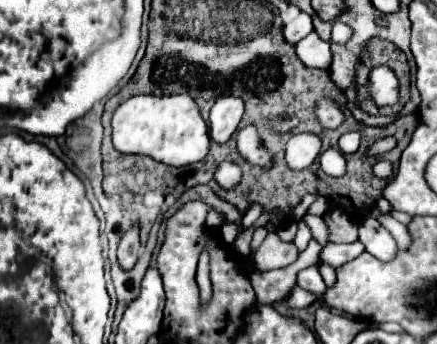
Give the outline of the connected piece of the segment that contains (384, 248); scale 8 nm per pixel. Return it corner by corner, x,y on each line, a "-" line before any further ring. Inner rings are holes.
371,216
359,224
359,240
365,244
365,250
379,258
381,262
391,262
397,254
397,244
393,236

